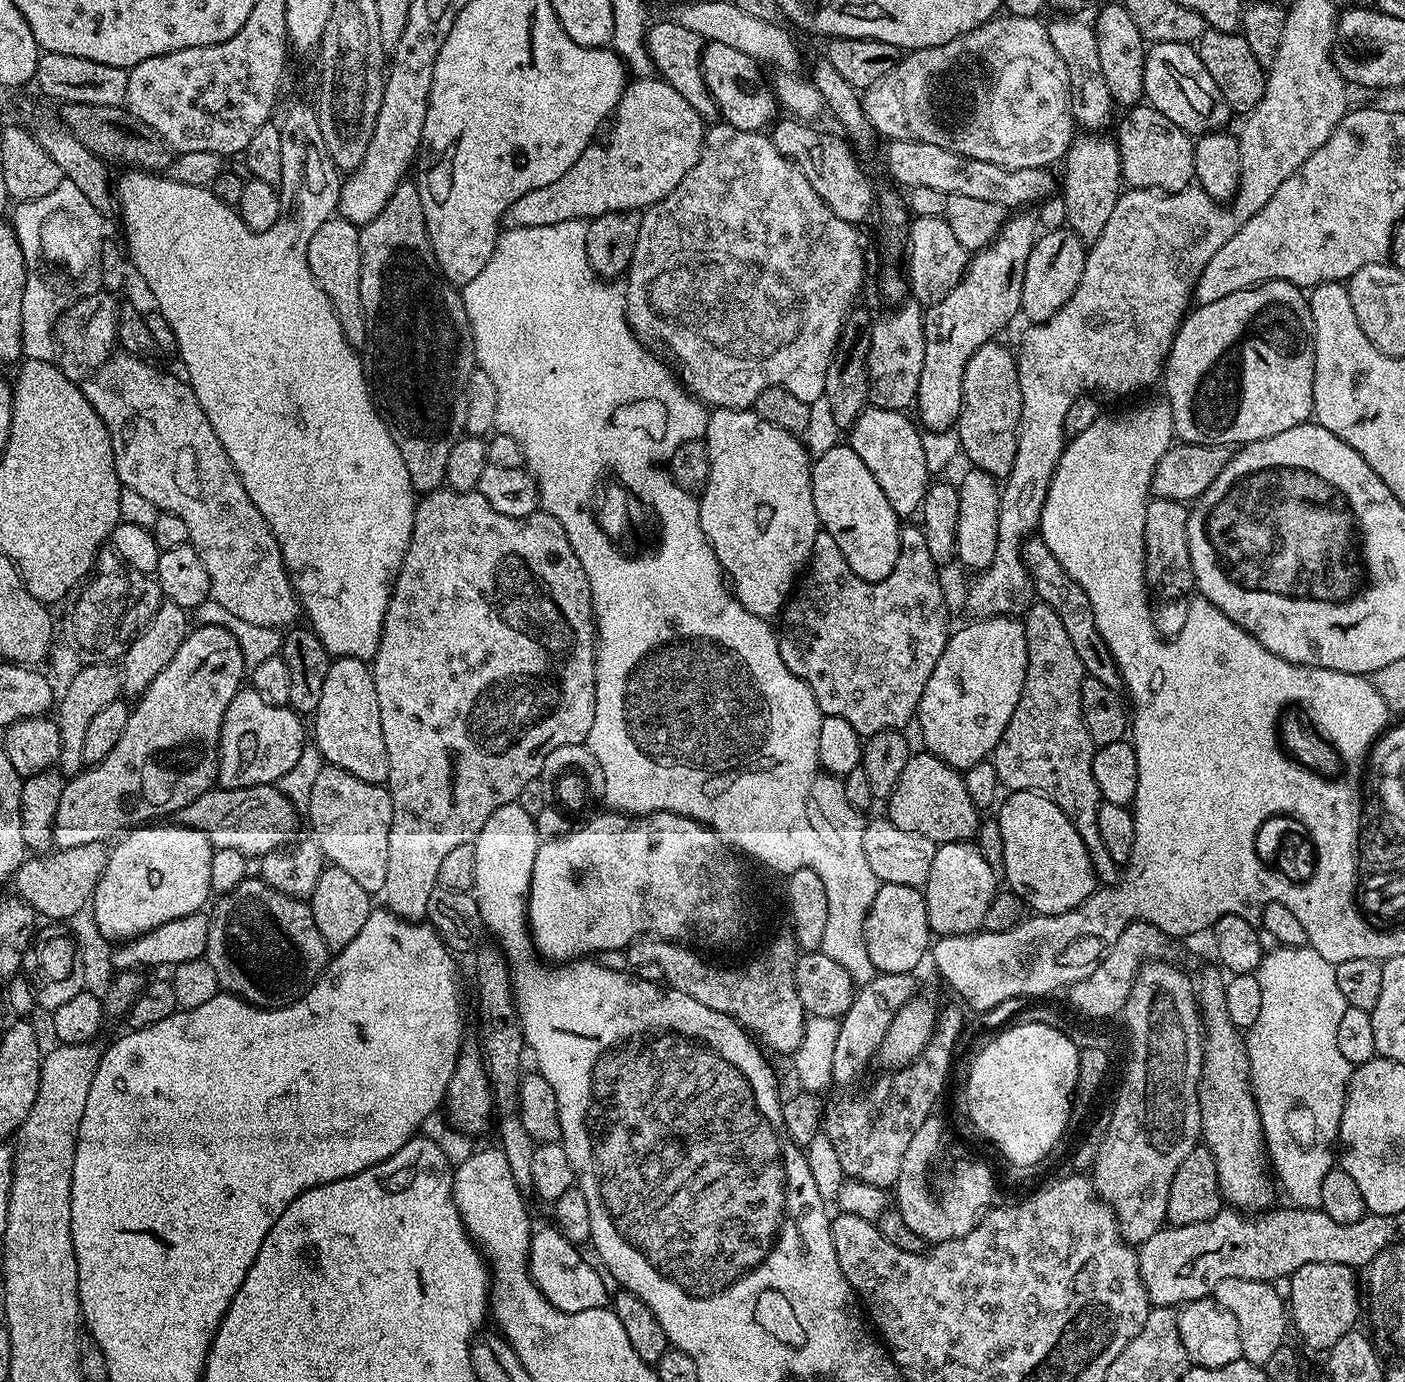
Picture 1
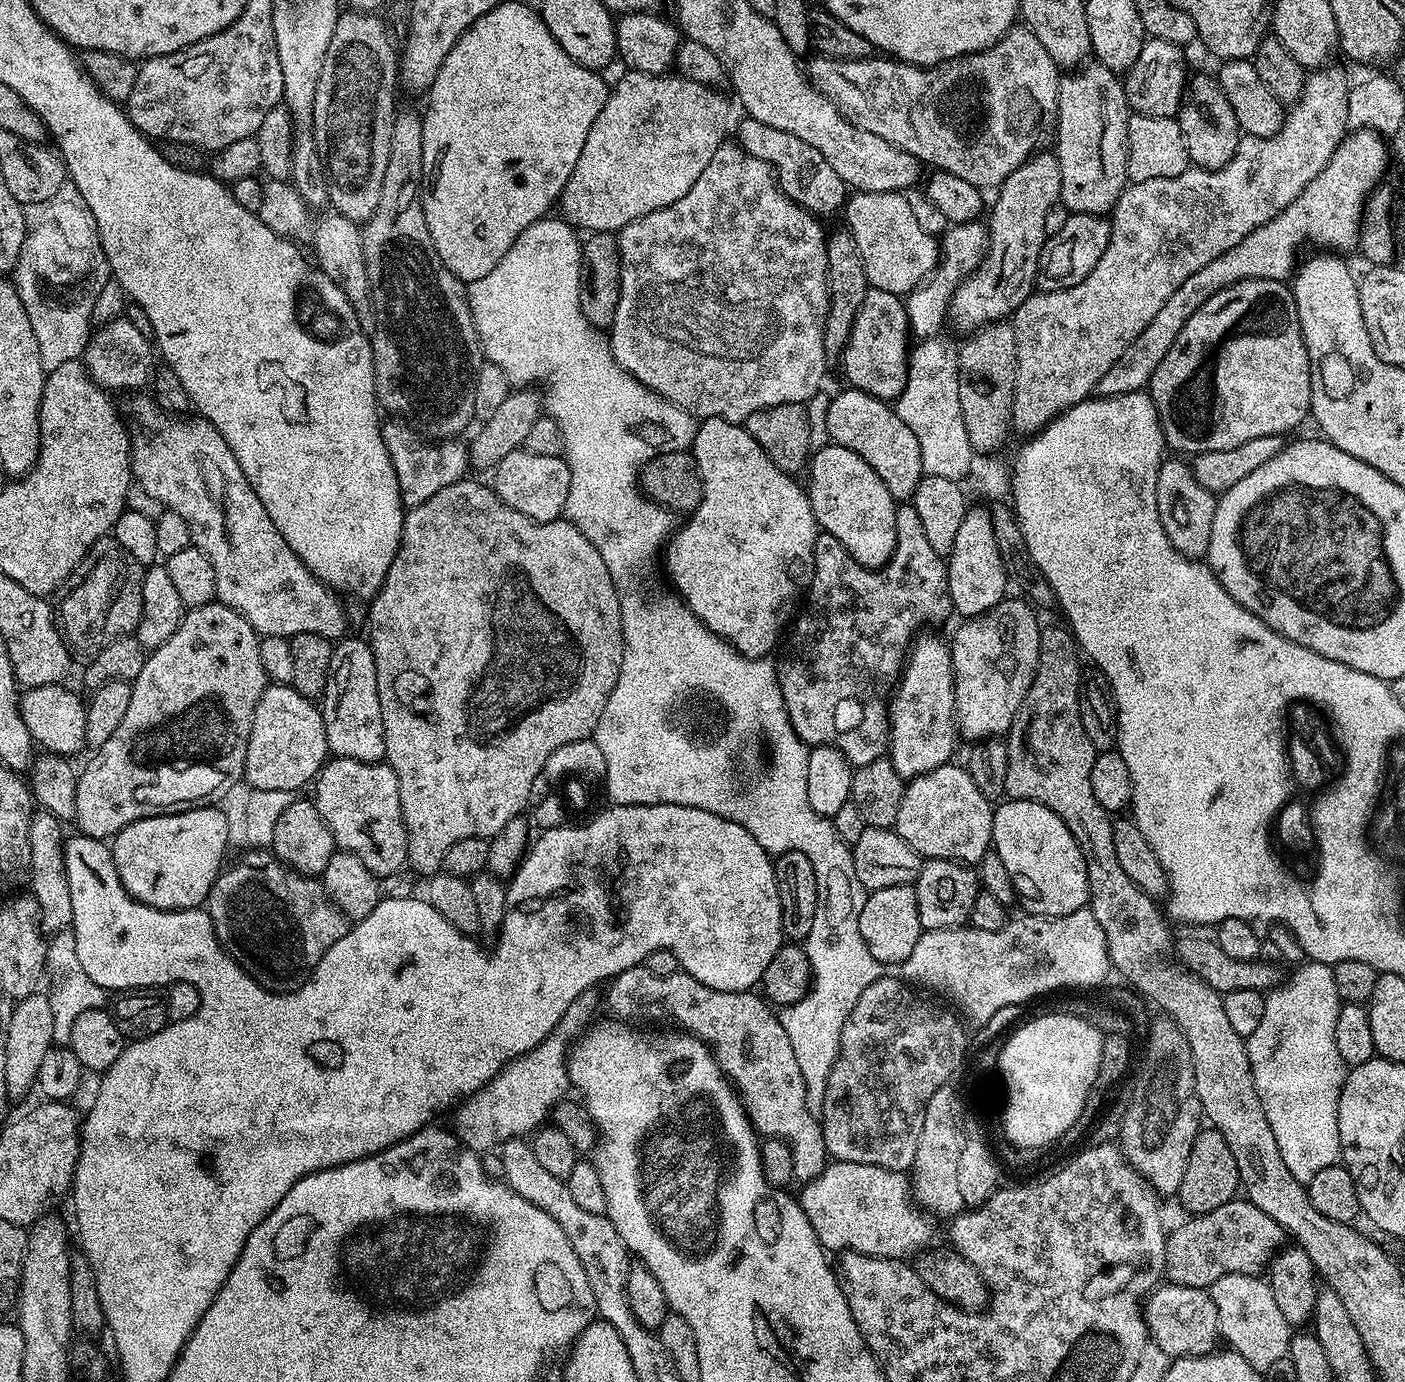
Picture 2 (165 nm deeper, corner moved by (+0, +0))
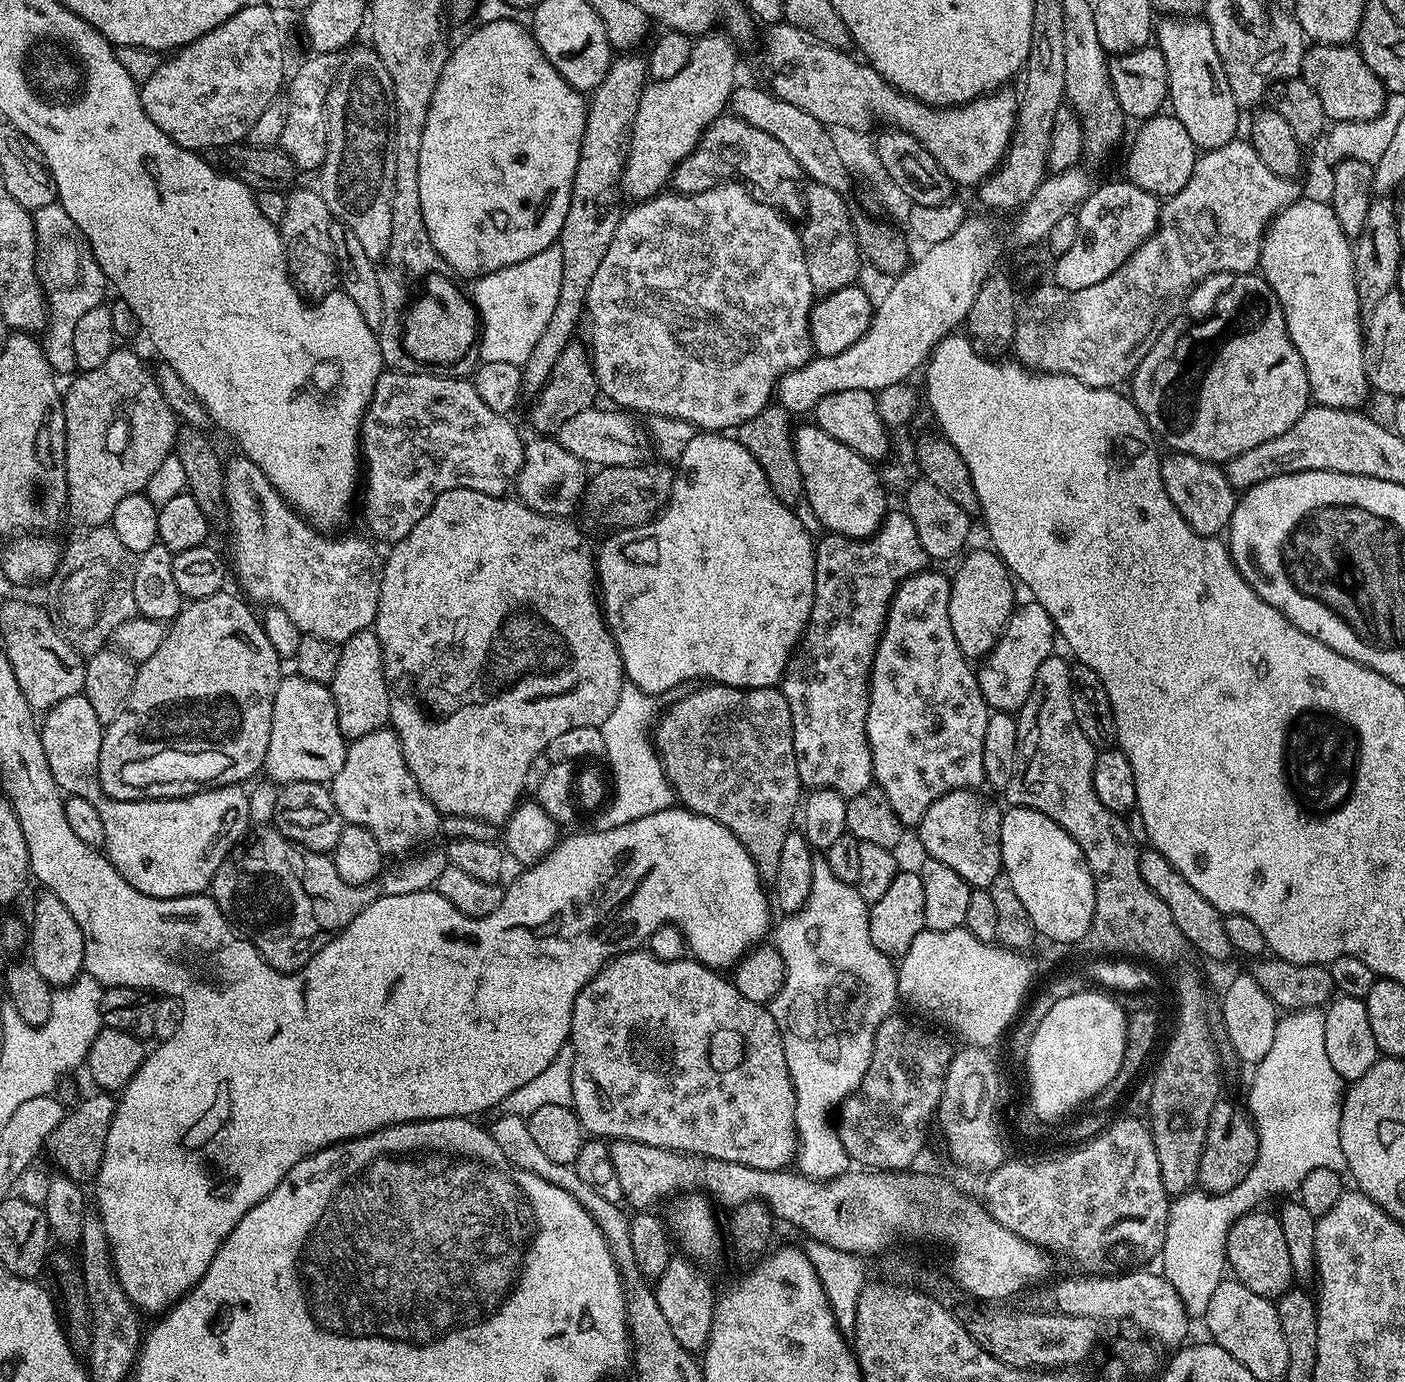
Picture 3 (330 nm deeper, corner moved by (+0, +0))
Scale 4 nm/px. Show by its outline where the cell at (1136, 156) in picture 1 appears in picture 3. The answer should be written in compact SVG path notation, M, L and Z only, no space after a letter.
M1157 114L1148 117L1139 125L1136 137L1132 140L1132 149L1125 162L1126 179L1134 186L1154 194L1157 198L1176 196L1186 182L1190 182L1190 174L1194 174L1194 166L1198 149L1196 143L1186 134L1186 126L1178 122L1171 114Z

